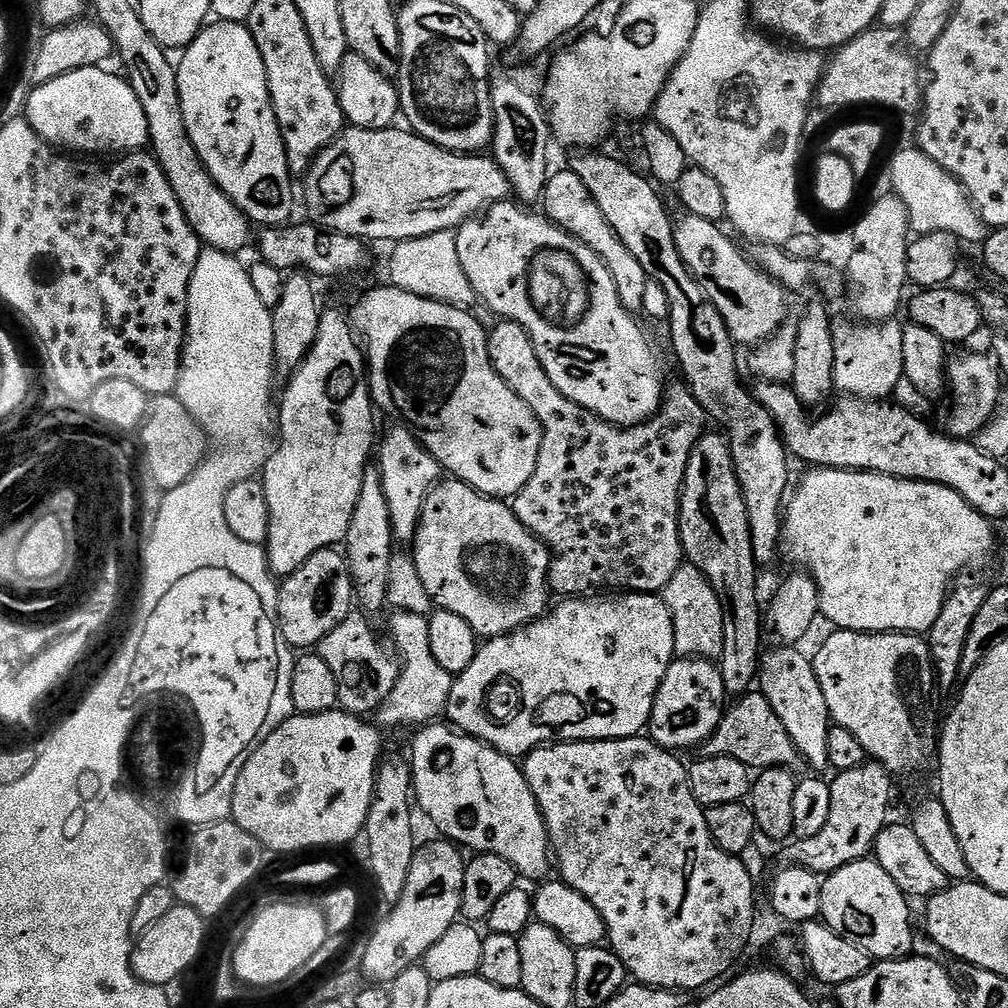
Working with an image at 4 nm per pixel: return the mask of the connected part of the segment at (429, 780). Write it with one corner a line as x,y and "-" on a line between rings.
432,722
419,729
410,751
412,765
412,787
414,800
432,819
441,837
457,846
473,848
473,853
493,852
498,858
506,858
510,866
524,879
540,882
549,875
550,845
546,822
540,813
538,802
524,777
524,769
513,757
504,756
498,749
491,748
483,740
466,736
447,723

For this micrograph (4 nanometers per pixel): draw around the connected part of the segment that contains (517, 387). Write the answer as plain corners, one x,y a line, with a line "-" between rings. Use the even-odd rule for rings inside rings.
500,320
488,332
488,353
490,354
490,362
496,373
502,378
502,382
506,382
506,386
510,386
510,390
514,390
514,394
518,394
518,398
522,398
522,402
526,402
526,406
530,406
530,410
534,410
540,428
544,431
542,446
538,454
538,466
534,466
534,474
530,478
530,482
526,482
526,486
522,486
518,495
511,497
510,507
513,514
518,518
518,522
522,522
522,526
526,526
526,530
530,530
532,535
543,542
548,551
552,553
552,565
548,571
549,589
555,595
557,592
557,597
560,598
579,598
589,594
600,594
605,590
663,593
664,587
670,582
670,578
674,578
674,574
686,560
684,547
680,541
680,491
684,488
686,466
690,462
690,454
697,442
700,441
700,437
706,432
706,427
704,428
706,417
702,406
698,406
698,402
683,383
677,382
673,388
669,387
665,391
662,397
663,403
648,420
631,426
611,424
603,420
601,416
596,416
590,410
578,406
578,402
570,402
560,393
558,386
554,386
554,382
550,382
546,370
542,370
532,340
528,336
528,332
522,330
522,326
518,326
518,322

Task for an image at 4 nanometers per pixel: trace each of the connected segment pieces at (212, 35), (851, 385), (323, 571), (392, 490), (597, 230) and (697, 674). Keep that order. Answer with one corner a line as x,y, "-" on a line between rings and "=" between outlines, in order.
229,20
209,23
196,35
194,42
183,49
181,56
184,57
178,60
176,77
186,130
213,182
238,205
253,225
287,225
293,219
294,173
288,168
286,146
282,142
268,89
266,66
262,62
262,54
258,54
258,46
254,46
247,23
235,24
=
895,319
883,322
856,322
852,324
837,323
832,329
834,338
834,378
836,388
841,393
857,396
863,400
884,400
904,380
904,363
902,362
903,327
=
335,547
323,548
318,554
314,554
308,559
294,574
283,577
279,589
278,614
280,615
281,632
293,650
315,649
320,640
326,638
326,634
330,634
330,630
334,630
334,626
341,624
347,616
353,615
354,612
352,575
348,569
345,553
=
395,426
378,440
378,467
382,478
382,490
386,490
386,506
390,506
392,535
397,541
411,542
416,539
420,525
422,506
433,488
442,479
442,467
439,461
428,453
423,444
416,439
411,428
=
570,170
553,171
548,177
548,185
544,187
542,212
553,224
579,238
586,246
590,246
590,250
594,250
594,254
598,254
598,258
602,258
606,270
610,272
610,278
614,278
614,286
618,288
618,298
622,298
622,306
626,306
630,313
639,313
642,309
642,297
646,295
646,270
642,270
634,254
630,254
630,250
626,250
622,240
614,234
610,222
606,222
602,210
598,210
590,190
586,190
586,185
582,183
582,178
578,178
578,174
=
676,658
666,670
666,674
662,678
662,686
654,698
647,731
650,733
650,738
660,748
680,750
676,748
692,748
695,744
697,747
712,737
714,730
720,725
725,711
726,693
719,667
713,661
703,658

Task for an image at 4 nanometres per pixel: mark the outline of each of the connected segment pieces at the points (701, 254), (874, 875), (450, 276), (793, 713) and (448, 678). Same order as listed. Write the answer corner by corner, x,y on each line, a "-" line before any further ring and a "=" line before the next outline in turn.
687,214
681,217
674,224
678,254
698,286
714,302
718,314
722,314
733,341
740,346
759,346
769,340
786,322
789,297
784,288
773,276
757,268
745,253
743,256
719,223
=
865,858
842,866
842,870
827,873
822,880
822,906
820,916
823,923
829,924
838,936
862,946
873,961
903,960
913,955
912,912
908,909
909,897
882,870
874,858
=
455,231
435,232
422,238
401,240
395,245
388,260
388,276
391,287
401,288
415,296
437,300
468,312
486,330
494,324
494,314
485,306
480,295
470,286
462,261
458,259
458,242
=
776,646
773,652
765,651
760,657
758,691
764,695
766,702
770,702
770,706
774,706
774,714
778,714
782,726
786,726
786,734
790,734
790,742
794,742
797,757
812,768
824,770
828,768
826,737
833,721
828,714
822,686
818,686
818,674
812,661
800,650
796,646
=
395,611
390,620
391,641
401,658
399,680
394,690
374,713
375,723
384,730
392,726
416,724
418,726
435,721
447,709
453,673
442,669
435,661
430,647
429,619
418,614

